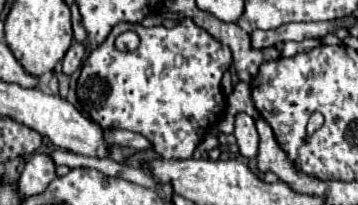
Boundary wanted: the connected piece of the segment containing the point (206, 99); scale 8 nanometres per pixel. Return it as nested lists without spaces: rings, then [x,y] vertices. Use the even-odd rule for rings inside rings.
[[[182,18],[172,28],[144,28],[142,24],[120,22],[82,64],[76,96],[82,110],[102,128],[138,132],[150,140],[158,156],[192,158],[214,116],[216,124],[224,116],[226,96],[220,80],[230,62],[230,48],[190,18]],[[126,30],[134,30],[140,36],[140,46],[134,52],[118,52],[114,48],[116,36]]]

